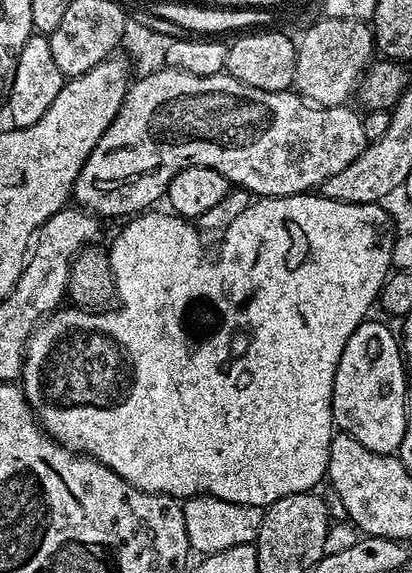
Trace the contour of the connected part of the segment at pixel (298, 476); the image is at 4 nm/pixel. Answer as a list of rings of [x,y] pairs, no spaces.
[[[312,192],[296,193],[290,197],[257,197],[250,200],[249,205],[239,211],[239,215],[235,215],[220,234],[221,246],[214,261],[201,261],[202,234],[192,220],[179,217],[172,211],[146,211],[128,218],[113,245],[108,246],[119,304],[104,311],[62,307],[37,326],[25,345],[25,362],[19,378],[25,402],[33,410],[41,428],[64,449],[92,457],[94,461],[111,467],[111,471],[127,479],[127,483],[148,493],[162,493],[164,497],[178,499],[204,495],[233,504],[268,507],[287,495],[316,490],[317,484],[326,480],[329,448],[335,436],[333,380],[339,367],[339,355],[343,355],[347,339],[351,339],[362,321],[370,316],[369,308],[378,304],[381,288],[393,269],[391,251],[395,228],[389,222],[385,207],[381,203],[339,203]]]

